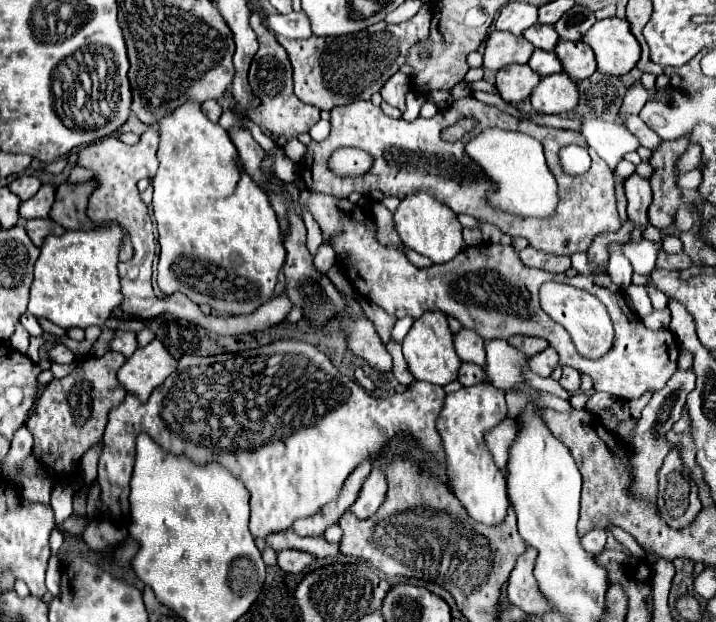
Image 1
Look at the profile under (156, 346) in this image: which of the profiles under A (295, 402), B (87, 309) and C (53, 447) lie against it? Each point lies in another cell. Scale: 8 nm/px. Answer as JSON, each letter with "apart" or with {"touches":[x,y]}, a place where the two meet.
{"A":{"touches":[155,388]},"B":"apart","C":{"touches":[117,378]}}

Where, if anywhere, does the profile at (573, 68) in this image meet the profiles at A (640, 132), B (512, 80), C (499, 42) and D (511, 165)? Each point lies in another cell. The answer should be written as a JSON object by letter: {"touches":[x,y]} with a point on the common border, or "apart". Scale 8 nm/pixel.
{"A":"apart","B":"apart","C":"apart","D":"apart"}

